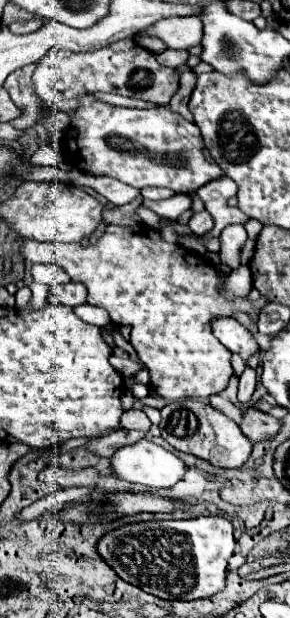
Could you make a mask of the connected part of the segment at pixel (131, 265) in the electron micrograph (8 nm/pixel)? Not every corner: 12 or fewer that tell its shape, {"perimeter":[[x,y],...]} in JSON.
{"perimeter":[[148,225],[92,247],[22,241],[104,307],[164,399],[228,387],[212,321],[225,299],[204,255]]}

